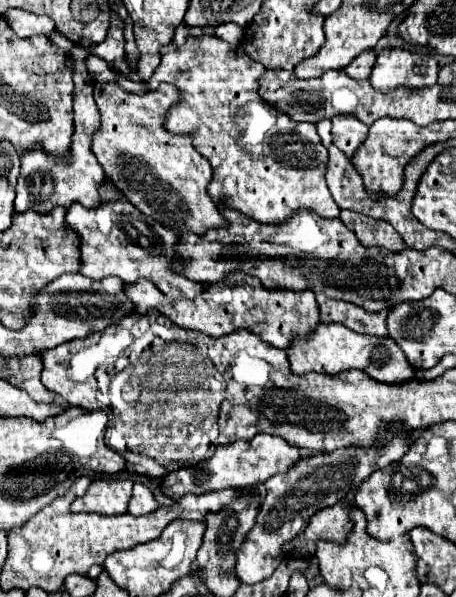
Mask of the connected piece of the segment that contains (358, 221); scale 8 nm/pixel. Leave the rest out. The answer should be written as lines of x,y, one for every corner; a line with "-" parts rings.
348,210
340,212
340,222
352,230
358,238
360,244
364,246
382,246
388,250
400,250
406,248
406,244
400,240
400,236
396,236
396,230
390,224
384,224
382,220
372,220
368,216
360,216

